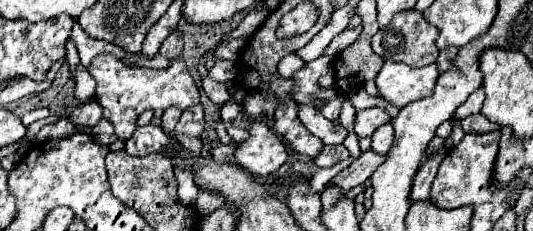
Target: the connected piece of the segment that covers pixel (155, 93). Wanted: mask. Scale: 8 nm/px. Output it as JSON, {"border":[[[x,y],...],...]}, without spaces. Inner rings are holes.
{"border":[[[100,54],[90,64],[90,74],[96,80],[96,100],[104,108],[104,118],[114,126],[114,132],[120,140],[128,140],[136,130],[136,120],[144,110],[168,110],[176,106],[186,110],[200,102],[198,88],[190,76],[182,58],[170,60],[170,66],[164,70],[154,68],[130,68],[112,54]]]}

